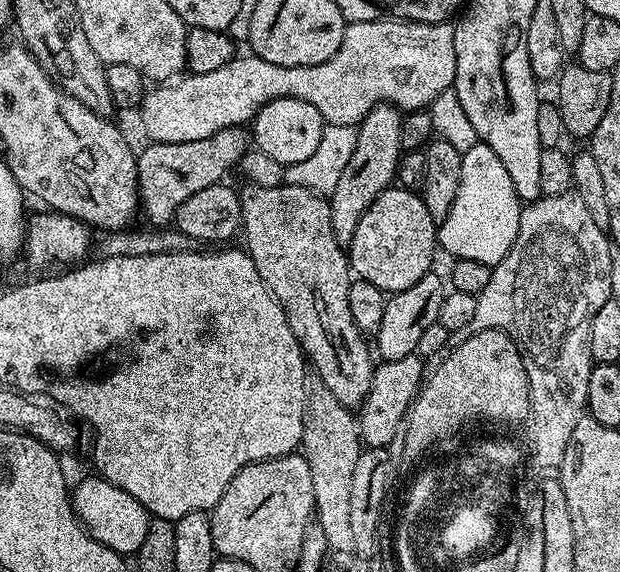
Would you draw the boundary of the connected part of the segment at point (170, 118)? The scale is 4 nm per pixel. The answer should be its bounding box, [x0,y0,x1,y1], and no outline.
[138,18,456,144]

